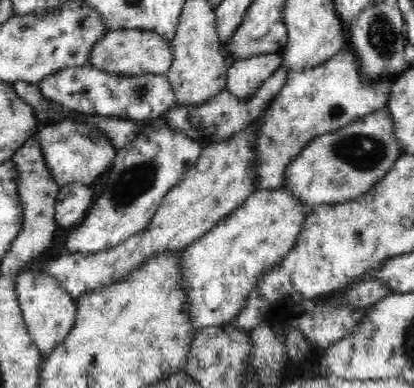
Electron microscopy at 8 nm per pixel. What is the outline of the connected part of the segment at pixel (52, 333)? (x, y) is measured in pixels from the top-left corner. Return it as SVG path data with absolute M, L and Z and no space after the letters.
M27 269L16 277L16 292L31 339L43 355L49 355L73 331L77 304L56 277L43 270Z

